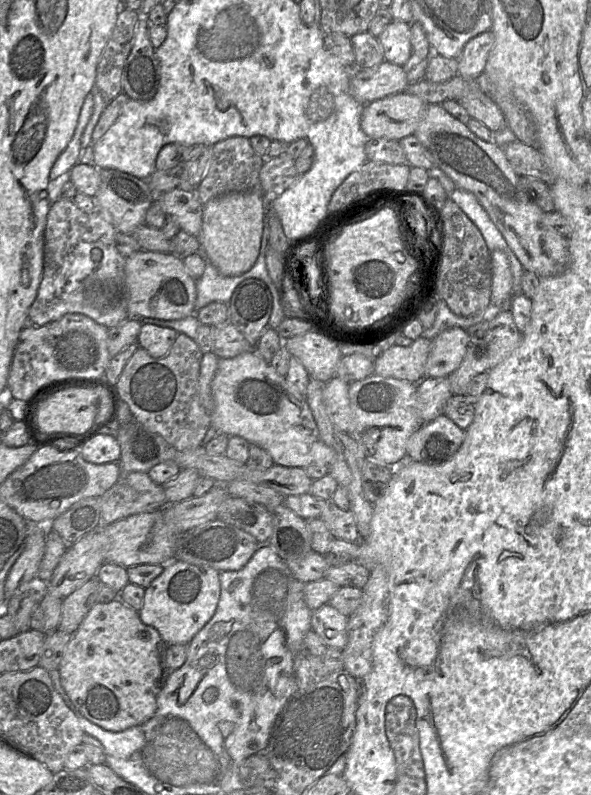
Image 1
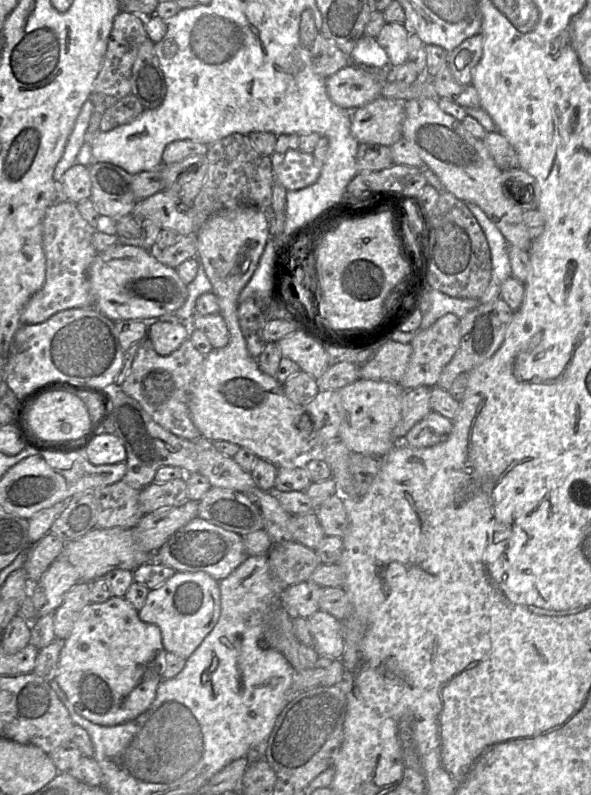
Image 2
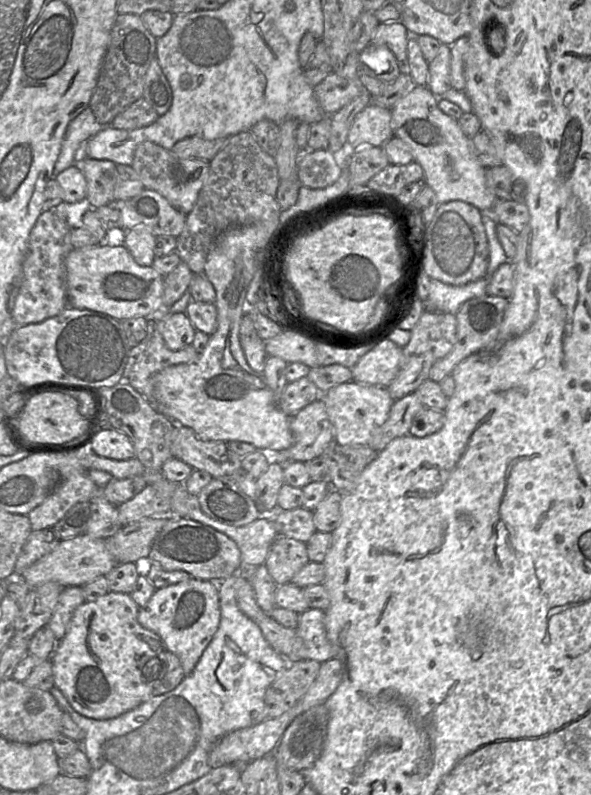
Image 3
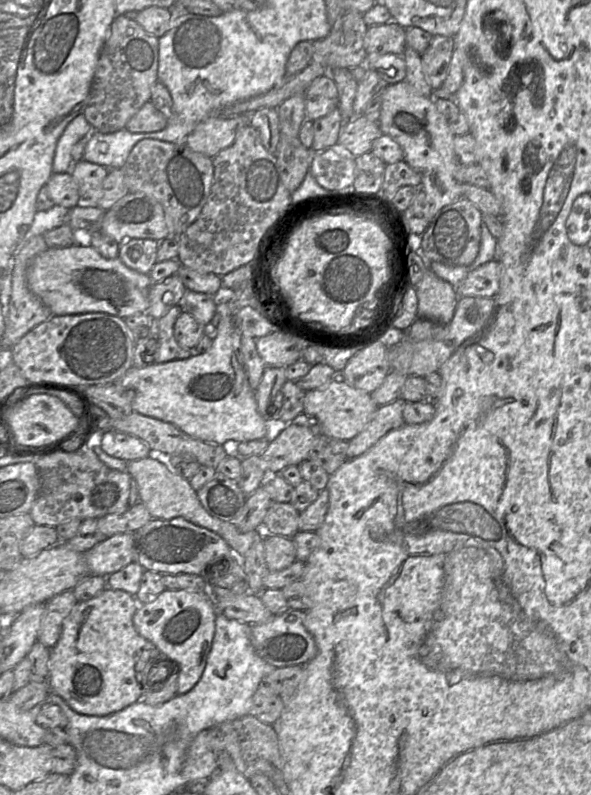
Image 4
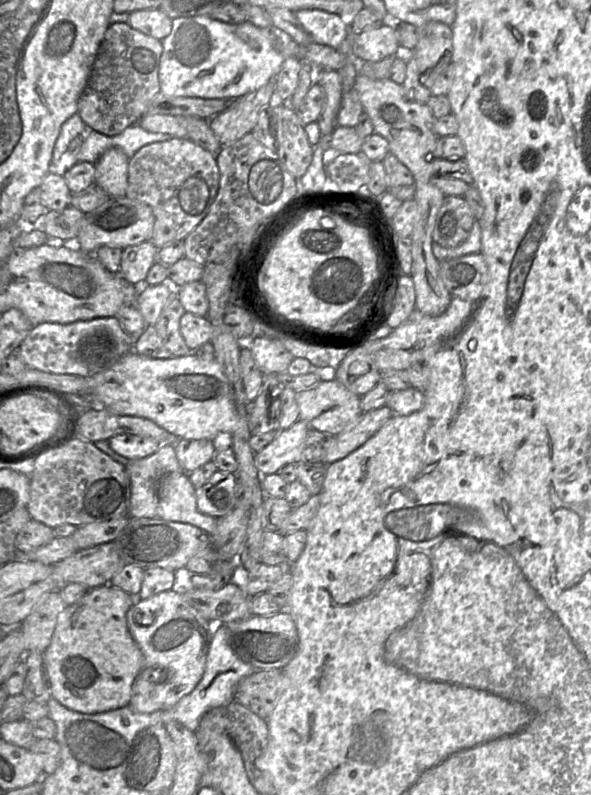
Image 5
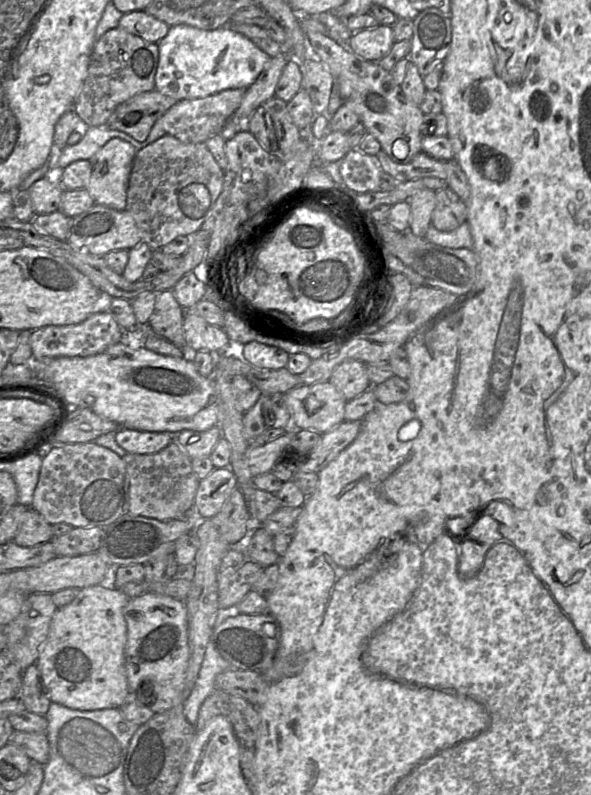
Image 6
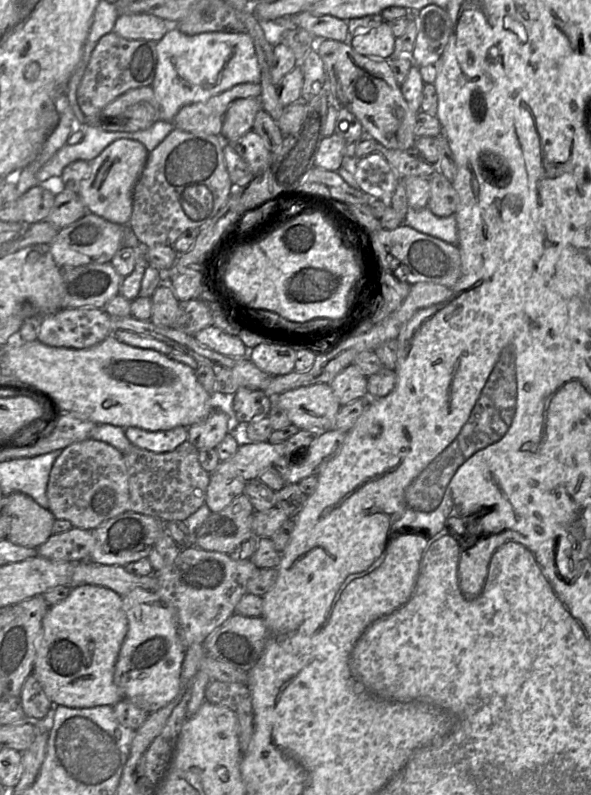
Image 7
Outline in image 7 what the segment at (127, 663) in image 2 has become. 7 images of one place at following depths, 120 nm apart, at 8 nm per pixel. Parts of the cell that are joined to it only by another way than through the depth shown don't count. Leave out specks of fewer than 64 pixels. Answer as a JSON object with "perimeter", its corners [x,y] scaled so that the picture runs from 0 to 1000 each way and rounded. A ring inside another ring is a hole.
{"perimeter":[[[139,735],[122,740],[117,750],[83,764],[71,779],[63,804],[56,849],[90,884],[118,891],[193,888],[212,874],[195,859],[193,847],[206,810],[217,795],[217,779],[208,766],[208,751],[195,743],[164,736]]]}

